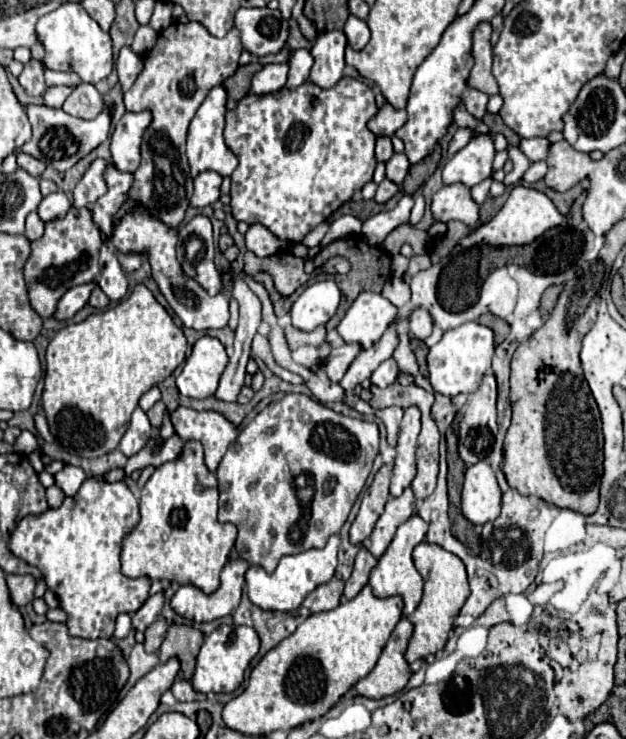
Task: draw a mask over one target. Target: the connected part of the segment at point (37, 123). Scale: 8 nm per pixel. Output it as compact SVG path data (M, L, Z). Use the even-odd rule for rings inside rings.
M29 105L25 109L33 127L33 135L27 143L17 147L15 153L27 153L39 161L45 161L47 165L53 165L57 171L63 173L71 169L79 159L89 155L95 147L99 147L109 137L111 115L113 115L115 105L105 105L103 111L95 119L89 119L89 121L67 115L63 109L49 109L43 105Z

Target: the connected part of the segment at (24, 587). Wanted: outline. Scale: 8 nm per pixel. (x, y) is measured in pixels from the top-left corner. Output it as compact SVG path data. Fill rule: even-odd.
M7 575L7 589L15 607L25 607L33 601L35 579L31 575Z

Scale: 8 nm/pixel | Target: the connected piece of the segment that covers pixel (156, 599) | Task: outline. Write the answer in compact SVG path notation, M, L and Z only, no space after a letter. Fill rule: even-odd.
M155 593L155 595L151 595L151 599L133 615L133 627L137 629L137 631L145 631L155 619L157 619L157 615L161 613L161 609L163 609L163 593Z

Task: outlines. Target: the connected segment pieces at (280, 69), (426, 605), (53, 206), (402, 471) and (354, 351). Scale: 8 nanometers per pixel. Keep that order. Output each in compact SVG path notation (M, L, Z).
M289 57L285 63L269 63L265 65L259 73L253 75L253 85L251 93L255 95L265 95L265 93L275 93L285 85L289 71Z
M423 541L413 549L413 561L415 561L417 571L421 573L421 577L425 581L425 591L423 591L423 599L417 605L415 613L407 617L415 627L413 637L409 641L409 647L407 647L407 653L405 653L407 663L413 663L417 659L425 659L425 657L429 657L445 647L449 631L453 627L453 621L469 597L469 583L467 583L465 565L457 555L445 551L439 545L431 545L431 543Z
M55 191L55 193L47 195L47 197L43 197L43 201L39 203L37 213L39 213L41 221L53 221L53 219L65 217L69 209L71 209L69 197L65 193L61 193L61 191Z
M417 407L405 409L401 429L399 429L399 443L397 443L397 457L395 469L391 479L391 495L399 497L403 489L407 489L415 477L415 449L417 449L417 435L421 429L421 413Z
M345 343L345 345L337 347L337 349L331 349L329 359L321 369L329 375L329 379L333 383L339 383L343 379L345 371L349 369L349 365L353 363L353 359L359 355L359 351L361 351L359 343Z

